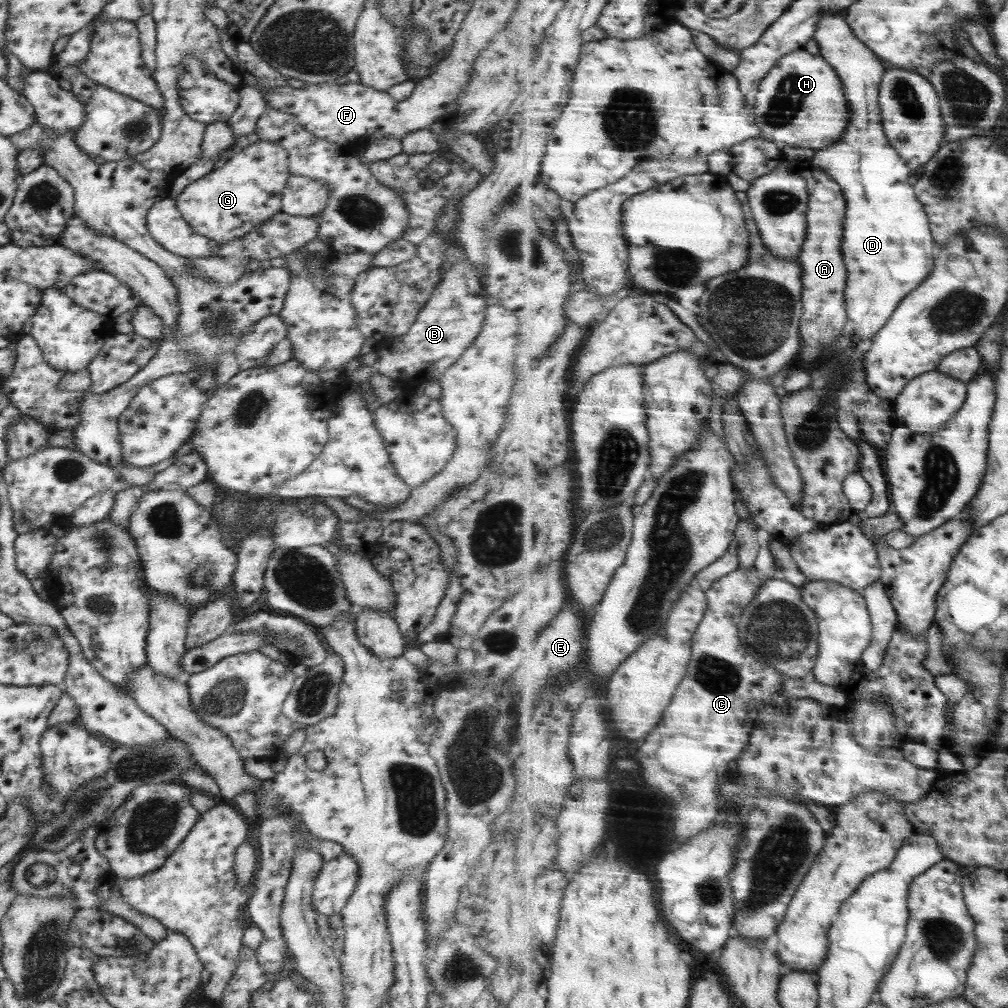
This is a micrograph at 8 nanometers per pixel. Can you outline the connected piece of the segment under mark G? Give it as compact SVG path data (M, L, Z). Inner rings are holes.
M263 138L246 148L239 148L229 159L216 166L206 176L192 181L176 197L176 206L182 219L192 227L194 233L214 240L216 243L232 242L248 234L255 225L260 225L281 212L283 190L291 175L288 155L287 150Z

